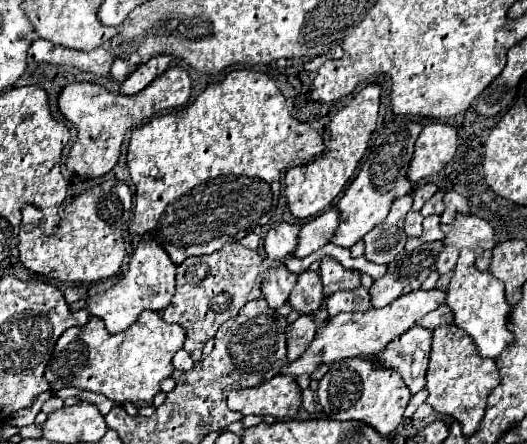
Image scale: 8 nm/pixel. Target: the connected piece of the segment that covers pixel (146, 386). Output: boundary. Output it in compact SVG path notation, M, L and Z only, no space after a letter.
M142 312L138 322L120 334L110 334L104 322L92 316L84 326L70 328L58 338L44 378L52 390L74 386L104 394L114 404L132 402L136 408L152 406L154 396L160 392L160 382L174 370L172 356L182 348L184 338L182 326L168 324L160 312Z

